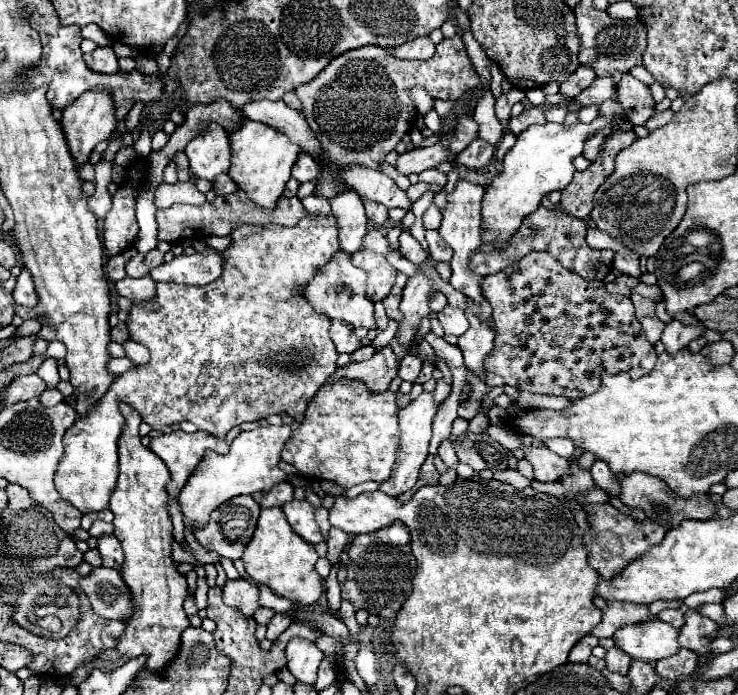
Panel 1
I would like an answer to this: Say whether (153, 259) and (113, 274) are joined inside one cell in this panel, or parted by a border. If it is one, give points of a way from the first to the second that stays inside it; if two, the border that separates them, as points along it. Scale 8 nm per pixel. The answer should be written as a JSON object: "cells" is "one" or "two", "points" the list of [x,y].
{"cells":"two","points":[[125,276],[125,268],[128,264],[128,261],[130,261],[132,257],[135,257],[139,252]]}

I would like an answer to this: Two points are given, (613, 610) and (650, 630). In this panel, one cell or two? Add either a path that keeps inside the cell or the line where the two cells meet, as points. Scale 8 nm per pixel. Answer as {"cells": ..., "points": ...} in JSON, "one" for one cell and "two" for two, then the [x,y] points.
{"cells":"two","points":[[612,638],[614,636],[614,633],[617,632],[618,629],[626,627],[626,625],[633,625],[641,623],[642,621],[649,621],[652,618]]}

